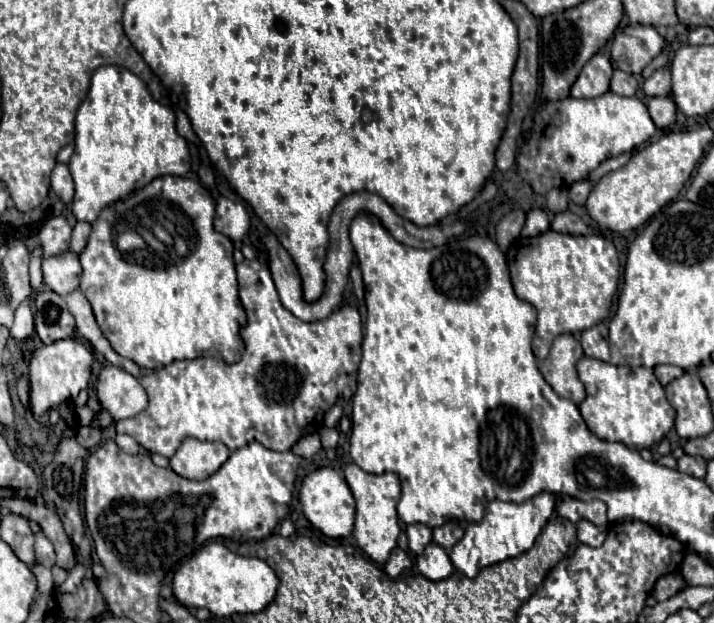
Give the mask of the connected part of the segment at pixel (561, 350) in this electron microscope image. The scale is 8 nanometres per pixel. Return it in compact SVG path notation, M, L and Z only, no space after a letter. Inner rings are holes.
M558 335L550 347L548 357L540 365L546 383L560 397L570 399L576 405L580 405L586 397L584 385L576 373L576 363L582 355L582 345L578 339L574 339L574 335Z

